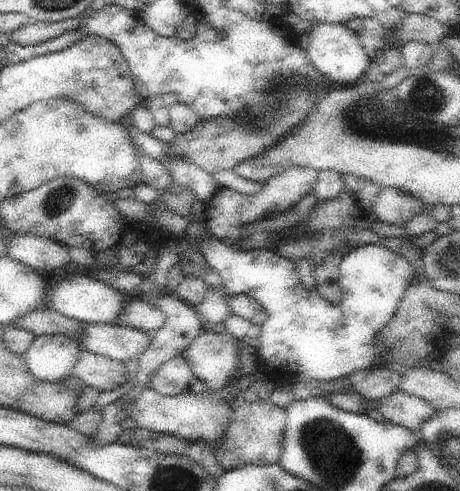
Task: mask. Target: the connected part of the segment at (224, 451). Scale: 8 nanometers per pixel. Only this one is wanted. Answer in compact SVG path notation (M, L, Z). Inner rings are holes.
M239 397L231 400L233 414L225 433L224 443L214 449L218 464L226 470L240 469L244 465L272 465L280 463L284 453L285 431L287 430L285 408L273 404L270 399L256 403Z

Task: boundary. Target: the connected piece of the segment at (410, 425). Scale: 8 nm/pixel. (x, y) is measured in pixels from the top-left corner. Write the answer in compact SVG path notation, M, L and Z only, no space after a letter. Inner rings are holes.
M400 390L379 402L384 420L414 431L420 431L437 412L428 402Z

